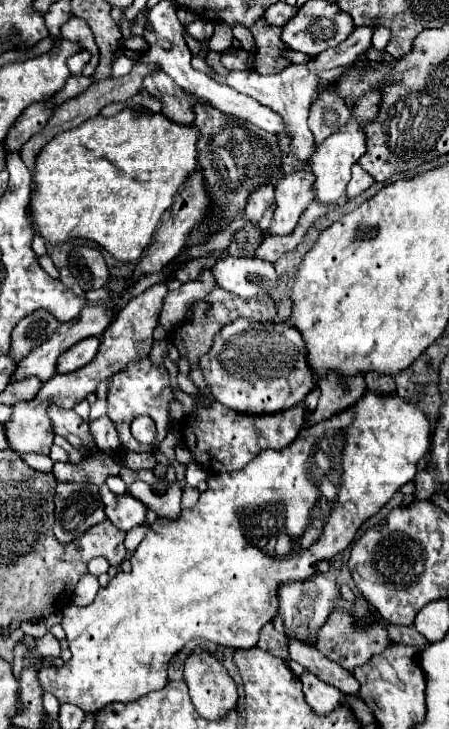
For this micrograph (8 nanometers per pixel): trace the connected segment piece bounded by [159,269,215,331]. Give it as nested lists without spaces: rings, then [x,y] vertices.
[[[205,269],[199,281],[195,281],[195,283],[189,281],[189,283],[183,283],[181,289],[169,291],[165,295],[165,299],[163,299],[163,307],[161,307],[161,315],[159,315],[159,325],[165,331],[173,331],[179,323],[183,323],[185,311],[191,305],[195,305],[195,301],[205,299],[211,293],[213,287],[215,287],[215,283],[213,283],[211,271]]]

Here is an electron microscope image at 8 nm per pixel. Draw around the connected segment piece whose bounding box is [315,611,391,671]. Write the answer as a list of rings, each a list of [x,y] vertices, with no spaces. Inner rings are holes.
[[[335,611],[335,613],[331,615],[331,619],[327,621],[327,625],[325,625],[323,629],[319,629],[319,641],[317,641],[315,647],[317,647],[325,657],[329,657],[329,659],[337,661],[341,667],[345,667],[347,671],[353,671],[357,665],[367,663],[367,659],[369,659],[371,655],[381,653],[389,643],[391,643],[391,641],[389,641],[389,637],[387,637],[385,623],[377,621],[375,625],[363,629],[363,627],[355,625],[353,617],[351,617],[347,611]]]

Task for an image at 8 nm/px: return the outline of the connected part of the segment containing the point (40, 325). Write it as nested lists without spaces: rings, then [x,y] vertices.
[[[35,311],[33,315],[21,319],[21,323],[13,331],[9,349],[11,359],[19,363],[19,359],[23,359],[27,351],[33,351],[35,347],[39,347],[39,343],[45,343],[45,337],[53,335],[57,327],[57,319],[53,319],[53,315],[49,315],[47,311]]]

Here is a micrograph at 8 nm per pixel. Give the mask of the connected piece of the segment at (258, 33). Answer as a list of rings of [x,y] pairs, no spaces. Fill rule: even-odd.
[[[261,15],[255,25],[251,25],[251,33],[257,45],[257,51],[253,55],[253,71],[257,71],[259,75],[273,75],[291,65],[291,61],[283,55],[283,51],[287,49],[281,39],[283,27],[271,27],[269,23],[263,23]]]

